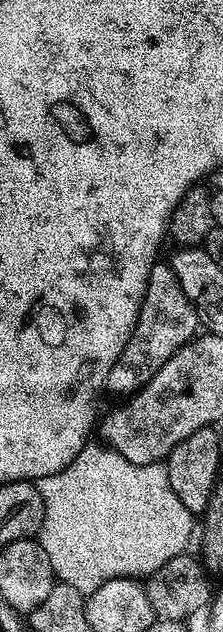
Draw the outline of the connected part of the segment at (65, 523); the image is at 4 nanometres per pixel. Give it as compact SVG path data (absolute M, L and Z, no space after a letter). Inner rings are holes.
M85 444L70 466L58 474L35 481L44 503L44 521L38 539L42 550L46 550L46 558L50 558L52 575L59 583L74 586L74 590L85 594L98 590L98 586L111 580L154 575L170 562L170 558L185 555L187 548L184 547L192 540L194 513L186 510L182 498L174 494L167 467L163 463L135 464L111 446L100 444Z

